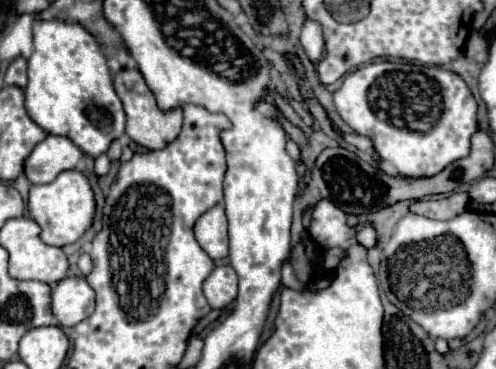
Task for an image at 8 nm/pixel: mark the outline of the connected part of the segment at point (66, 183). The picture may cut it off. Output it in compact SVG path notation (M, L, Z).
M63 171L53 183L33 185L29 191L29 213L41 225L41 239L47 245L65 247L75 243L93 223L95 217L95 193L89 179L79 171Z

